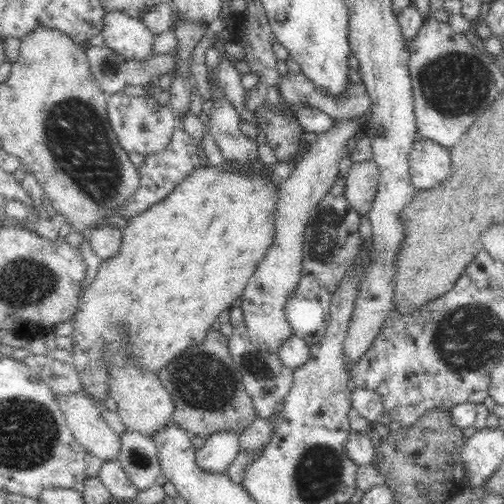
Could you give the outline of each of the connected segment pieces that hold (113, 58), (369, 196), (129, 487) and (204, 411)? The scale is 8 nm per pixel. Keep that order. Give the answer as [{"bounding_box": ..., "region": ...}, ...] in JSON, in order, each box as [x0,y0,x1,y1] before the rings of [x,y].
[{"bounding_box":[85,45,177,94],"region":[[[105,45],[100,46],[88,46],[85,50],[87,55],[87,61],[89,62],[91,71],[96,77],[100,88],[106,94],[122,93],[124,86],[146,86],[146,84],[153,84],[159,86],[158,78],[162,74],[167,74],[171,77],[174,74],[174,59],[177,56],[174,54],[157,54],[154,53],[150,58],[144,60],[128,60],[115,54],[110,48]]]},{"bounding_box":[345,158,380,219],"region":[[[372,158],[352,163],[347,172],[345,197],[358,216],[369,219],[371,204],[374,202],[378,190],[379,172],[380,169],[372,161]]]},{"bounding_box":[98,459,139,502],"region":[[[117,459],[104,461],[98,476],[113,498],[120,499],[122,502],[137,498],[139,491],[128,479],[122,464]]]},{"bounding_box":[156,329,258,439],"region":[[[210,329],[202,342],[185,348],[156,374],[174,403],[171,423],[200,438],[206,439],[216,431],[232,431],[241,435],[258,417],[240,371],[230,356],[228,339],[220,331]]]}]

